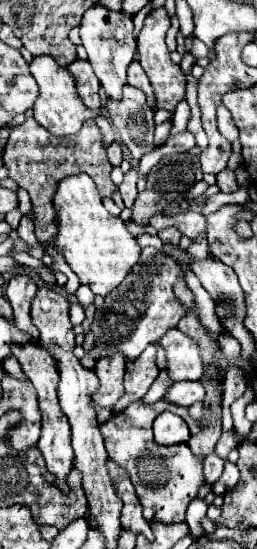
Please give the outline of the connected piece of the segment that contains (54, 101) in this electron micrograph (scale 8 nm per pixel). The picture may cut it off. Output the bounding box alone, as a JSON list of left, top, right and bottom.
[31,56,95,138]

